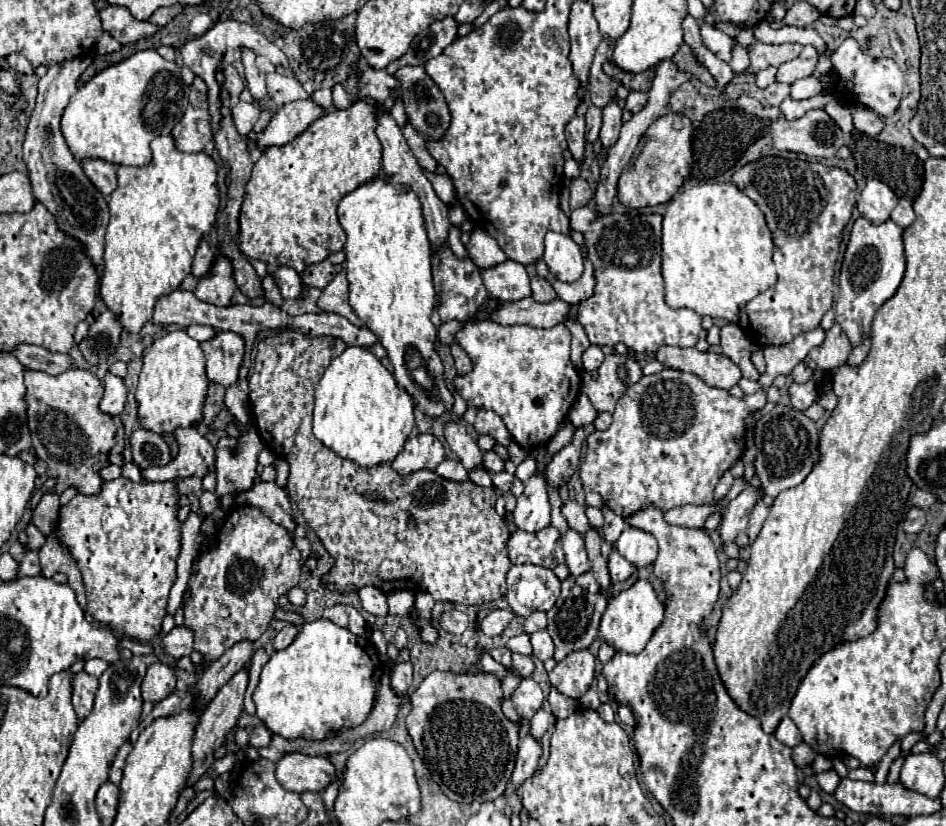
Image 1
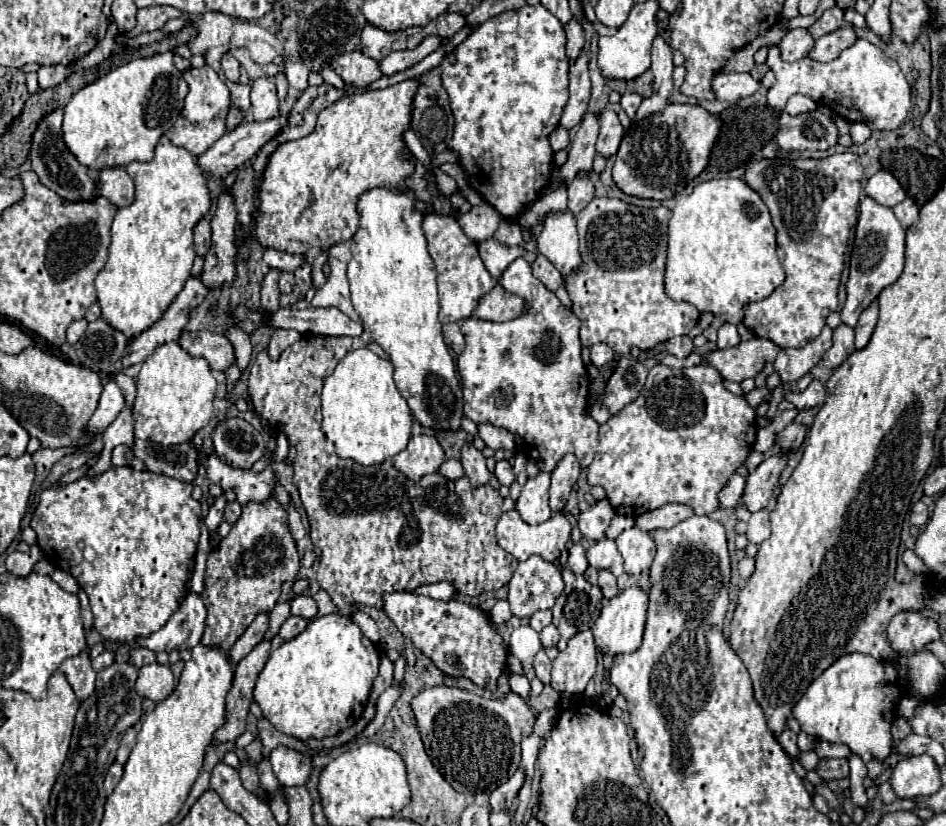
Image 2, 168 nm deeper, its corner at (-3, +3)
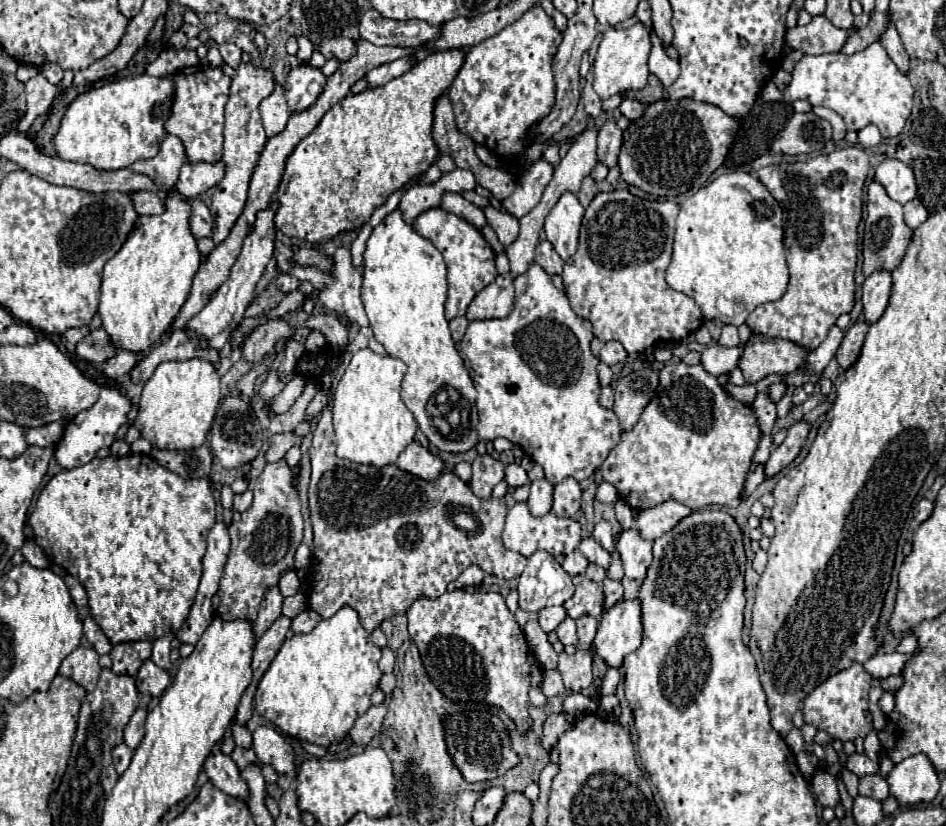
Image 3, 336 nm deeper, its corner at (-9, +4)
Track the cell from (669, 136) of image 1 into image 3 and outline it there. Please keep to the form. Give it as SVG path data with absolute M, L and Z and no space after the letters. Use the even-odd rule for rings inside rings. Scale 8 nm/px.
M669 98L669 100L659 100L655 104L649 104L645 108L643 116L639 120L631 122L629 128L623 132L623 150L619 154L621 180L641 188L647 194L657 196L657 198L675 198L675 196L691 190L697 180L699 180L699 184L707 182L707 178L723 164L737 130L739 130L737 120L727 116L721 108L717 108L713 104L695 102L689 98L683 98L683 100Z

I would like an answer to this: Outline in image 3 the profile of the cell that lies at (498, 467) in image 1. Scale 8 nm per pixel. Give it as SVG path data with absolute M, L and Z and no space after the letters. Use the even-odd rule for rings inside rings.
M507 464L505 466L505 482L513 488L517 486L523 486L523 484L529 484L529 478L527 478L527 472L519 466L519 464Z

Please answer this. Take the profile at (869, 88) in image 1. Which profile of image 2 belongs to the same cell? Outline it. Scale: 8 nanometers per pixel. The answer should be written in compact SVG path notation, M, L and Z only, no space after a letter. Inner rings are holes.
M857 39L853 47L845 49L829 63L817 63L809 57L787 63L781 59L781 51L775 45L769 51L767 65L777 77L775 85L767 91L767 101L773 109L783 109L791 95L801 93L809 95L817 105L831 107L839 117L851 123L863 121L873 131L891 131L905 121L911 107L911 87L897 61L887 57L883 49L875 47L867 39Z

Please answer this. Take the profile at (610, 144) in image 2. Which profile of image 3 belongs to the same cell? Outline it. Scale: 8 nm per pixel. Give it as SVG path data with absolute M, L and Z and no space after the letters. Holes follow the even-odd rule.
M607 120L599 128L599 144L597 144L599 162L613 168L617 164L617 156L619 156L619 150L621 150L621 140L623 140L623 132L617 126L617 122Z

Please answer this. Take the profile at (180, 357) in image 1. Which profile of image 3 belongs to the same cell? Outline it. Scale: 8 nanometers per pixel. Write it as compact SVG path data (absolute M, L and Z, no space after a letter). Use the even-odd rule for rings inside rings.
M185 360L185 362L161 362L153 376L145 382L139 414L133 426L139 430L151 446L161 450L189 450L205 444L207 432L211 430L215 412L219 408L219 374L207 360Z

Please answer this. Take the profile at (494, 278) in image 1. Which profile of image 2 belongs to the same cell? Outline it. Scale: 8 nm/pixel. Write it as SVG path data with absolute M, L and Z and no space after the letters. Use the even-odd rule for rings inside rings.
M523 257L515 259L505 269L499 283L509 293L523 297L527 311L517 319L499 324L473 316L461 321L465 349L457 357L457 371L463 385L465 417L469 417L477 425L487 423L511 431L519 439L517 451L535 461L539 471L551 473L565 453L573 453L579 459L581 467L589 467L595 453L599 451L599 423L587 413L589 377L581 361L581 323L569 307L561 305L553 291L549 291L537 277L533 277L531 265Z

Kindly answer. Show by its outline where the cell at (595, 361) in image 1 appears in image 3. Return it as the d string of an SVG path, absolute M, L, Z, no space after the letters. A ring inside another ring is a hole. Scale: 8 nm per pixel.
M605 342L605 346L601 348L601 356L599 358L607 366L611 366L611 364L623 362L627 358L627 352L625 352L625 348L623 348L621 342Z

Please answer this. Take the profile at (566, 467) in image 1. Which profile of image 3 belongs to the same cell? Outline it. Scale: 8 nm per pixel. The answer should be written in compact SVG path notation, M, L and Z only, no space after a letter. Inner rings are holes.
M575 478L561 480L553 490L553 512L563 518L575 516L581 506L581 488Z

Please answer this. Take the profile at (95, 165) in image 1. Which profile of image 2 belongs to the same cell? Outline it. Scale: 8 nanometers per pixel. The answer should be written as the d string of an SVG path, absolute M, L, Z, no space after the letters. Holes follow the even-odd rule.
M123 167L103 169L99 173L99 181L103 183L99 193L107 197L117 207L127 207L135 199L135 185L133 179L127 175Z

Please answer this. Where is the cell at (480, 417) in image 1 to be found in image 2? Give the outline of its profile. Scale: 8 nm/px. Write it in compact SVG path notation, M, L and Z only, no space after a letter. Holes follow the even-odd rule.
M479 425L479 437L485 441L487 447L491 449L505 449L505 451L515 451L515 441L513 435L505 429L493 427L493 425Z

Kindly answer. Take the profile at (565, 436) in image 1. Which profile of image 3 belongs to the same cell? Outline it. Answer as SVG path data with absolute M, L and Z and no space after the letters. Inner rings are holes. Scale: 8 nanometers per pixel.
M547 480L531 482L531 494L527 506L533 516L545 516L553 504L553 486Z

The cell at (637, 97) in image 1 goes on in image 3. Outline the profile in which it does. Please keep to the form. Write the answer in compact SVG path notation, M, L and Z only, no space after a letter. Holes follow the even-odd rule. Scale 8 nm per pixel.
M623 98L621 106L619 106L621 114L623 114L625 118L629 118L629 120L637 120L637 118L643 114L643 108L645 108L645 106L643 106L641 102L633 100L633 98Z

